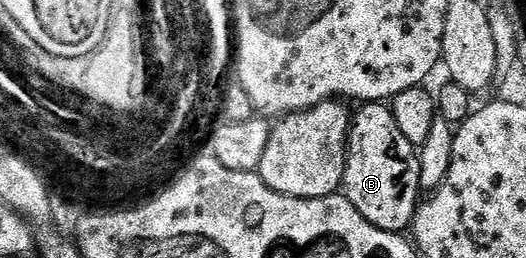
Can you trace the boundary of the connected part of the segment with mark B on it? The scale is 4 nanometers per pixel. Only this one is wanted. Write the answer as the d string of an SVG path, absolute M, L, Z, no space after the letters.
M387 102L365 103L357 108L348 128L342 194L370 225L383 231L407 232L422 199L418 149L398 130Z

